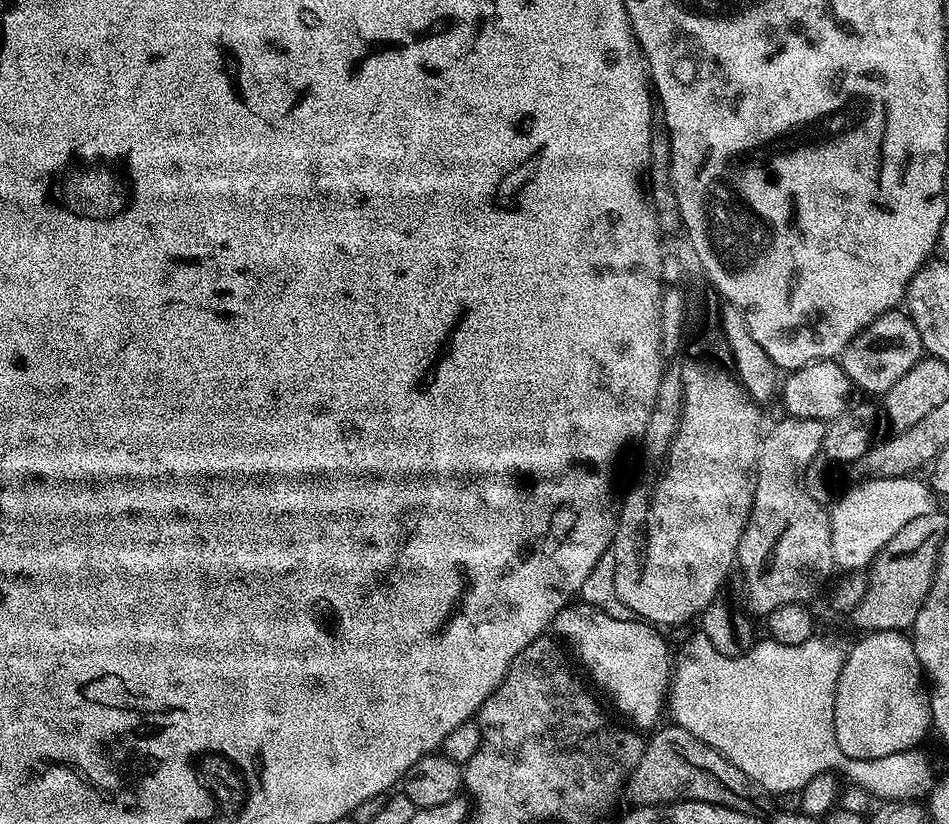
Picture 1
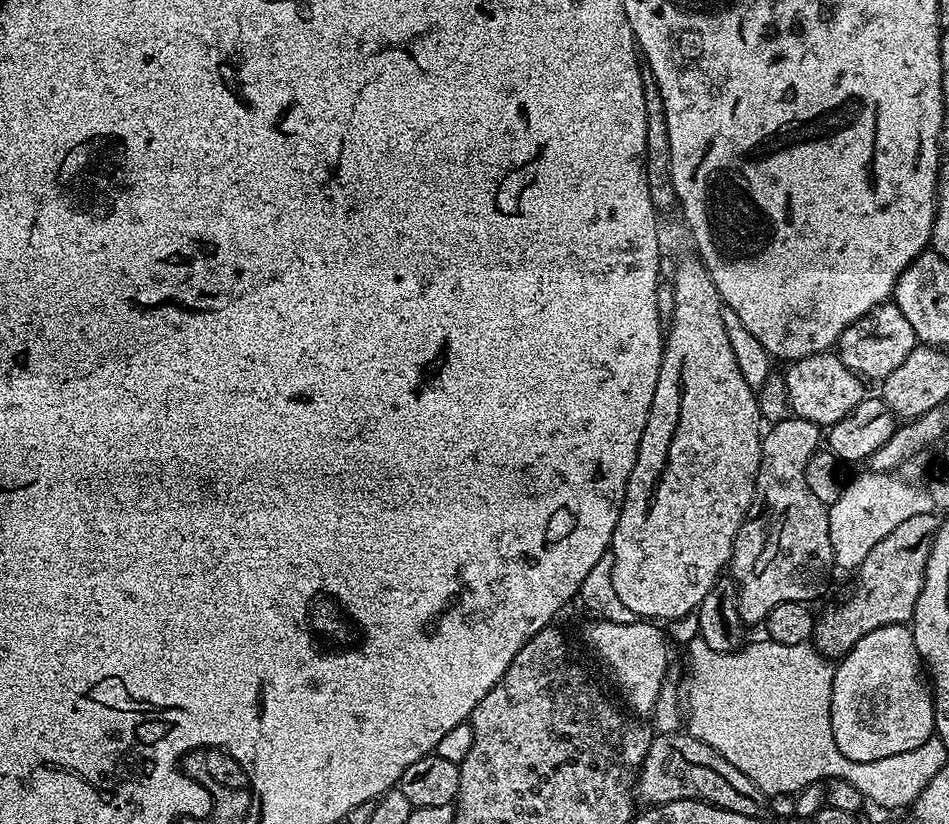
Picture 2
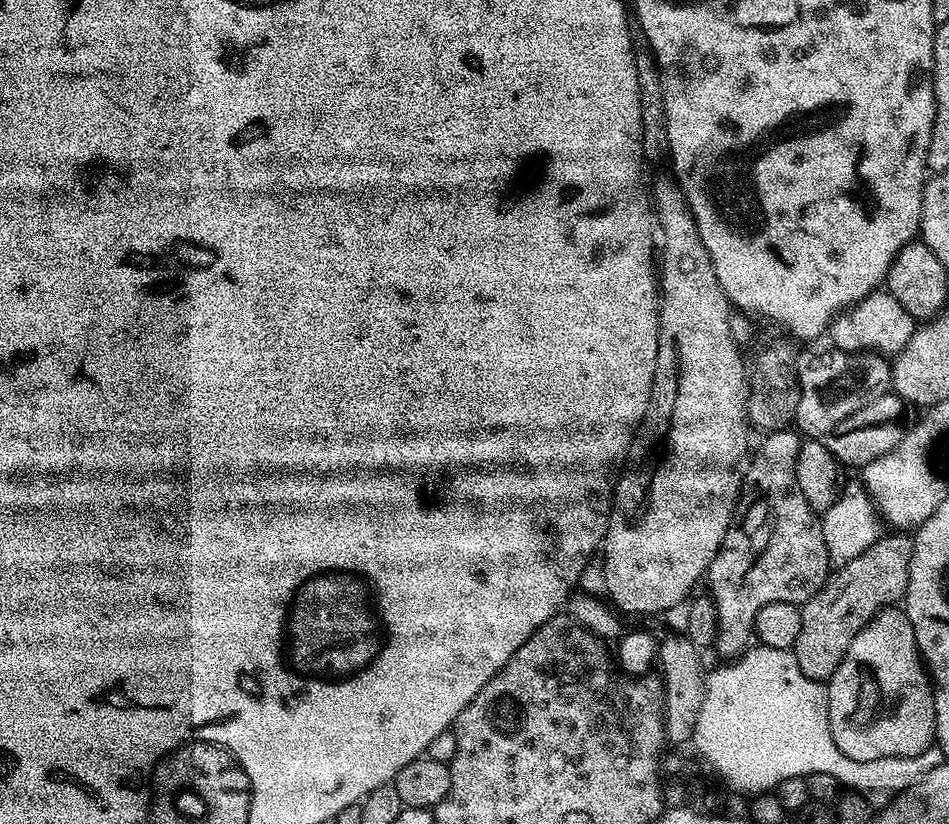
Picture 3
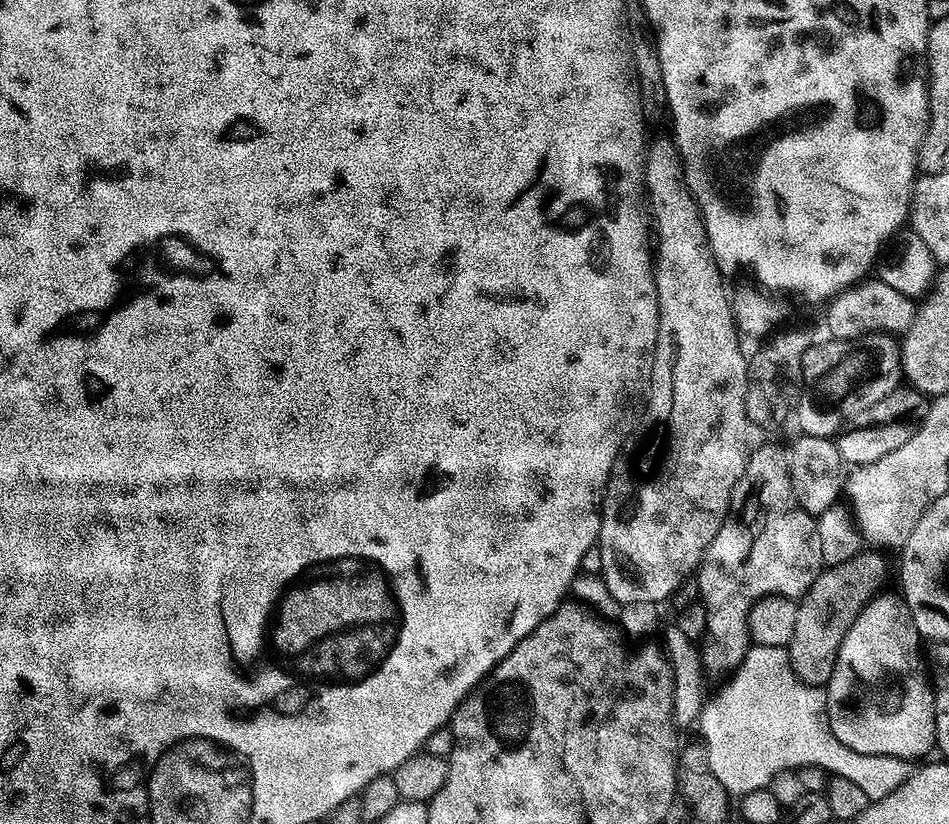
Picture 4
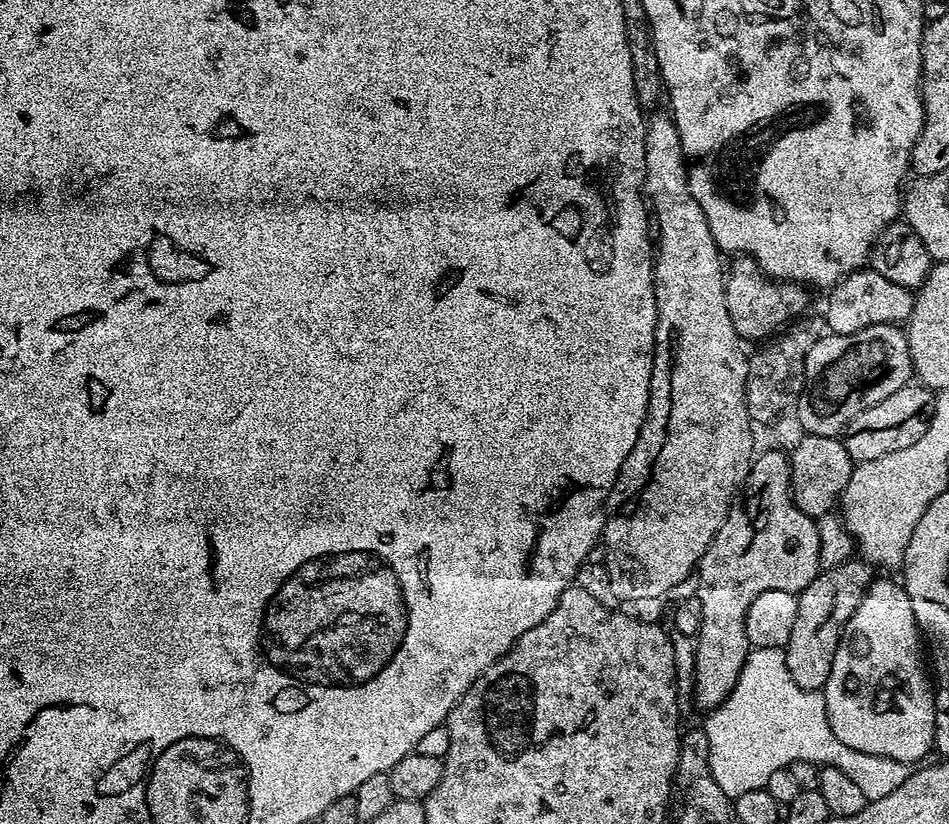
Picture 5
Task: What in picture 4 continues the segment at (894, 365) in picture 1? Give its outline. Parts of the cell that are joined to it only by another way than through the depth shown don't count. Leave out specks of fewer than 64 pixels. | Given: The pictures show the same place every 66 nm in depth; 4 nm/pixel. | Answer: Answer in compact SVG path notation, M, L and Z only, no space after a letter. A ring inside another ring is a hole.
M866 278L854 288L841 292L827 305L828 308L828 333L834 340L847 340L860 342L877 334L903 334L912 325L916 316L917 305L898 290L886 286L878 278Z

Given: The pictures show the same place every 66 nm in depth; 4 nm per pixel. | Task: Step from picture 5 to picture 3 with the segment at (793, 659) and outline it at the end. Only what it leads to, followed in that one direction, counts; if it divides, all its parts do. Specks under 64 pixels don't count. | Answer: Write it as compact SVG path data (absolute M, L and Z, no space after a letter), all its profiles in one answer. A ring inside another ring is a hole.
M896 534L900 536L881 535L879 540L874 542L858 558L839 565L829 575L828 581L814 594L807 602L802 605L800 613L802 614L802 631L798 634L798 642L794 649L800 668L806 675L821 682L831 680L834 670L846 658L846 650L850 650L850 642L865 628L869 622L884 611L889 606L896 606L903 601L904 593L908 590L908 567L912 557L913 537L908 534Z

